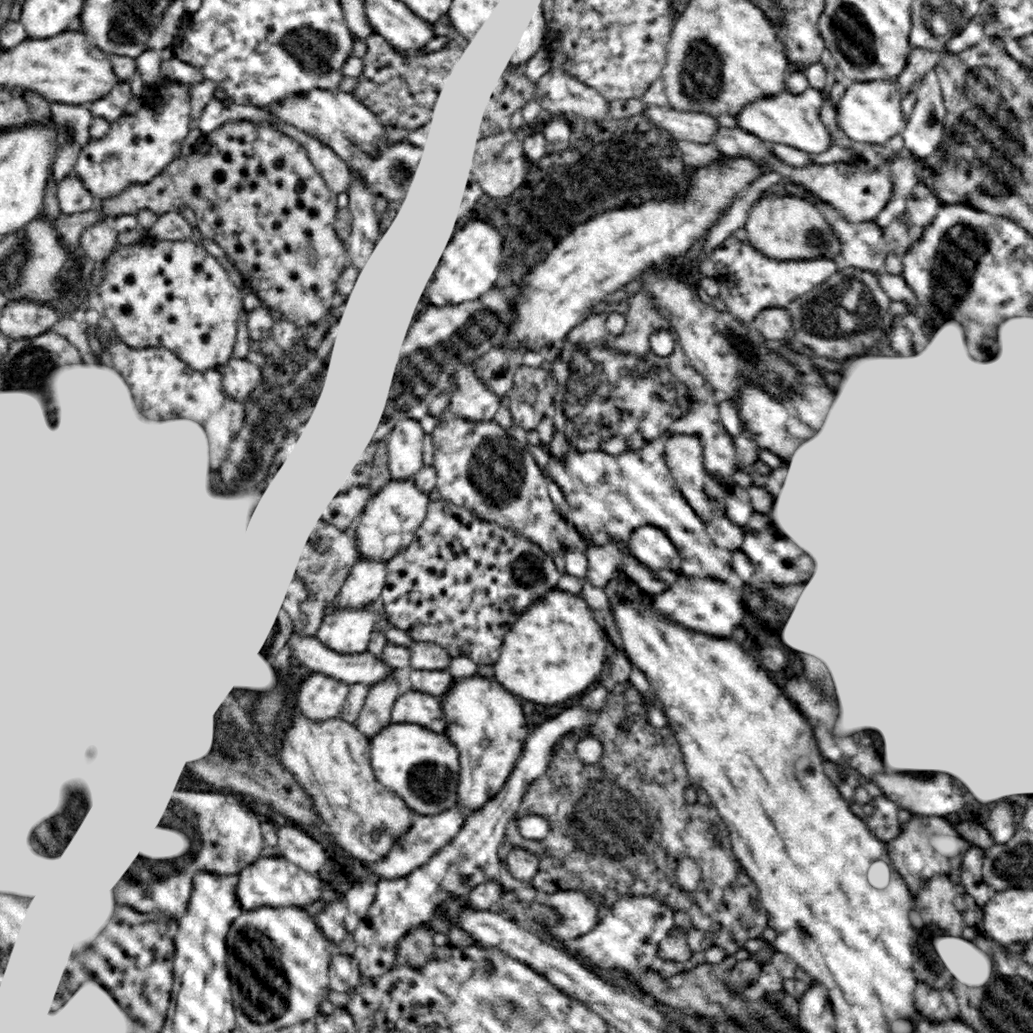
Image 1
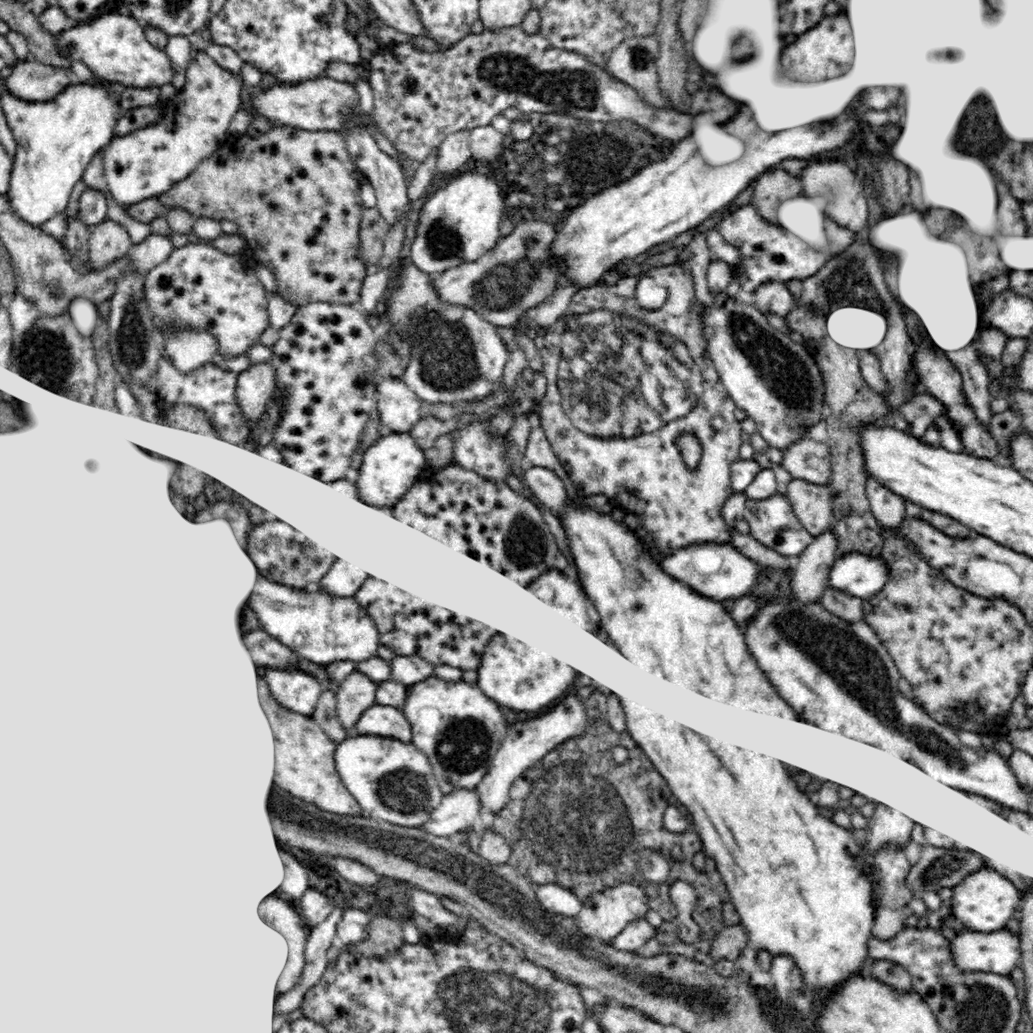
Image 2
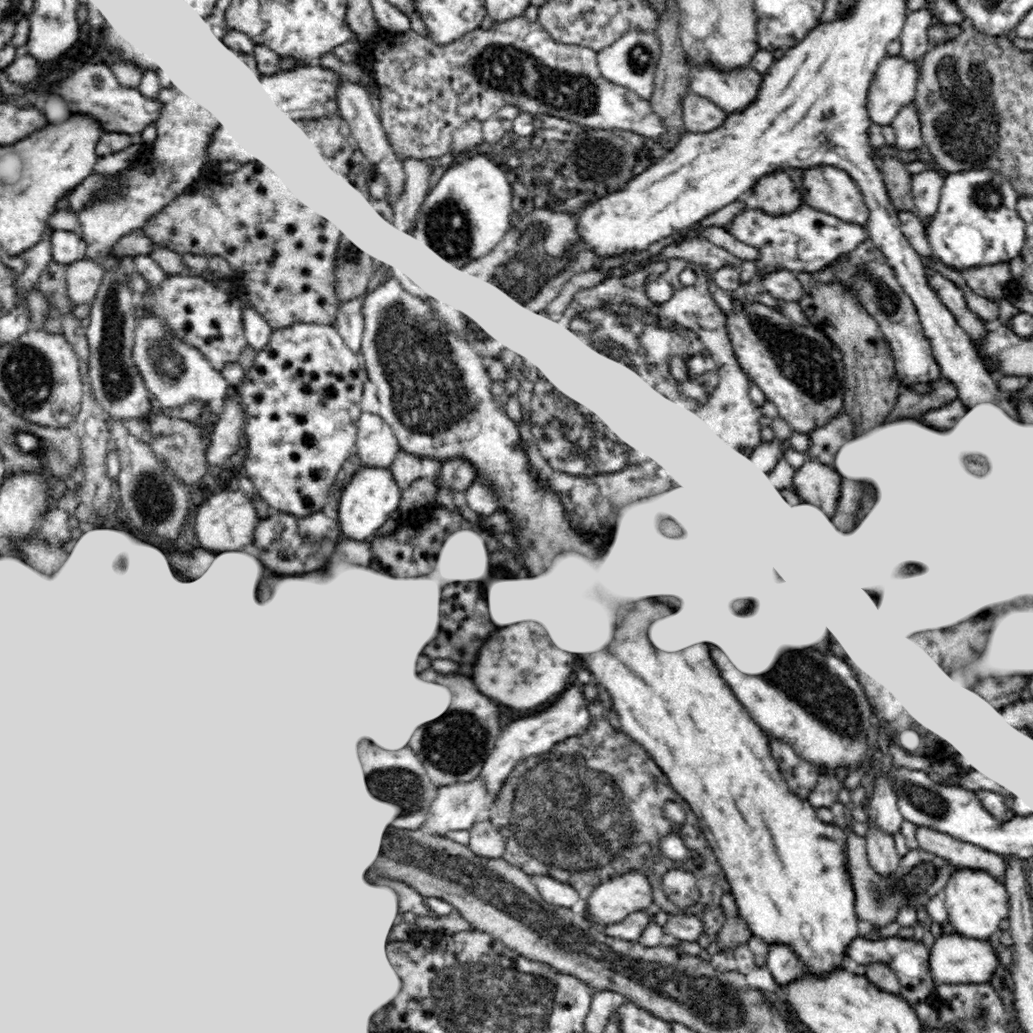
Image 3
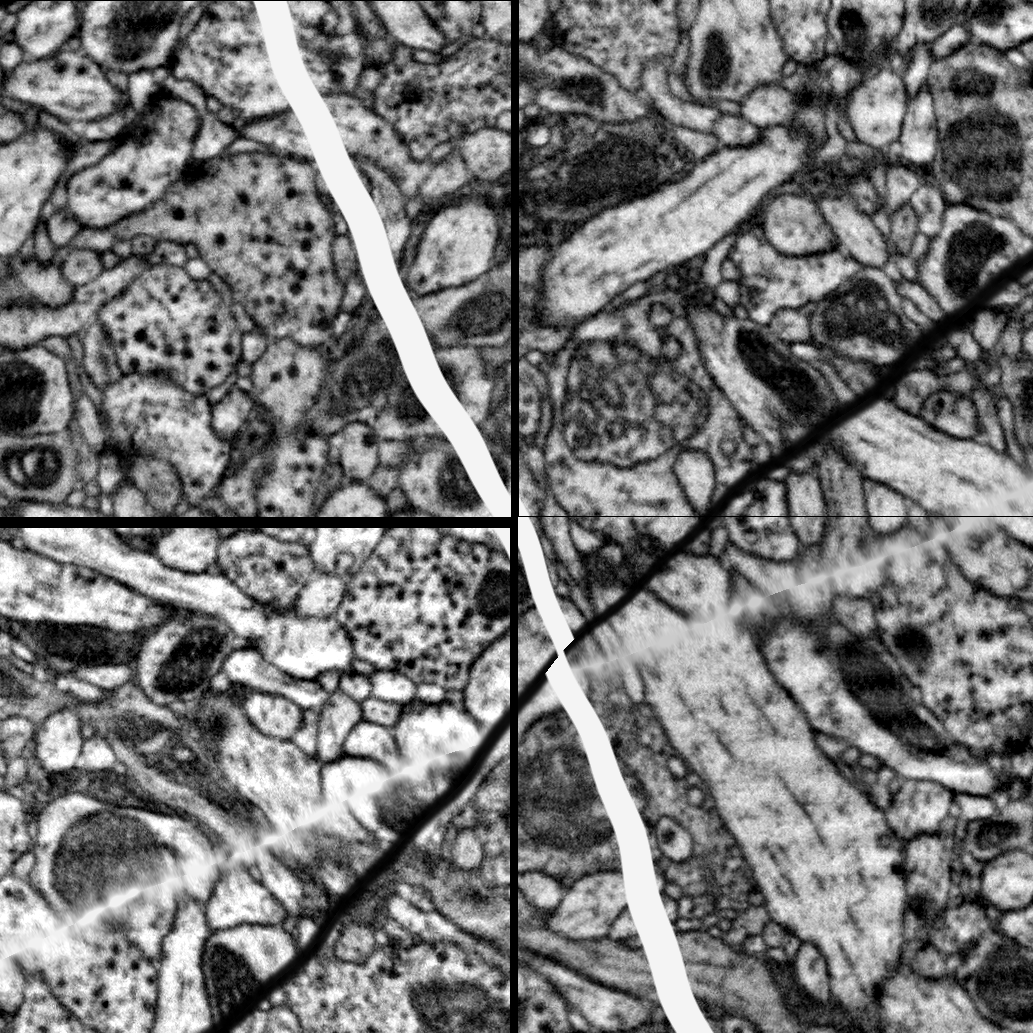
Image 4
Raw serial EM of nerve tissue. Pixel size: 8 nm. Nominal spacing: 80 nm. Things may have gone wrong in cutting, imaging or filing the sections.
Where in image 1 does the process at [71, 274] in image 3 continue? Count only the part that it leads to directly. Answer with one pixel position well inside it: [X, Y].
[100, 241]

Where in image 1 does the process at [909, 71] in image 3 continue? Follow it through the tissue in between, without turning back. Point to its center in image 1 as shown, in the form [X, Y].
[871, 113]

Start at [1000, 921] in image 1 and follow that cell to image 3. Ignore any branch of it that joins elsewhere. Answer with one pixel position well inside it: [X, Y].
[976, 903]

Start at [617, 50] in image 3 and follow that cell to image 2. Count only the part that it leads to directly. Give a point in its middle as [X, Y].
[634, 62]

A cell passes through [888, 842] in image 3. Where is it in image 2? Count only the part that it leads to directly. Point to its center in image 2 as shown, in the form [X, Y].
[894, 894]

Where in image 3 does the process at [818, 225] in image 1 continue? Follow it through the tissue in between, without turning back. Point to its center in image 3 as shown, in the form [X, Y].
[776, 195]

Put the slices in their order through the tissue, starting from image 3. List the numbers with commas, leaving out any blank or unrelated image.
3, 2, 4, 1

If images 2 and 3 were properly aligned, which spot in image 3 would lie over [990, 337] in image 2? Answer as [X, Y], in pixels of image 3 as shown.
[1006, 318]

